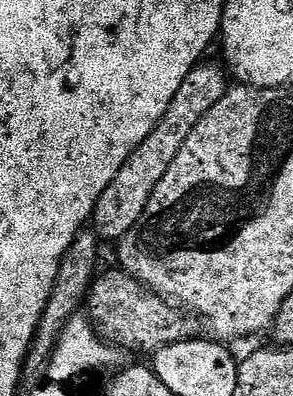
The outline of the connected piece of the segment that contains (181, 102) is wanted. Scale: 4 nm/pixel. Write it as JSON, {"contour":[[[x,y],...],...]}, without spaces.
{"contour":[[[198,63],[188,78],[184,78],[180,90],[176,90],[176,98],[172,98],[156,130],[152,130],[152,134],[148,134],[148,138],[136,146],[128,162],[120,166],[120,174],[112,178],[112,186],[100,194],[98,204],[94,207],[92,228],[103,241],[121,240],[128,230],[132,230],[132,226],[136,226],[136,222],[140,222],[140,214],[144,214],[144,206],[148,206],[152,190],[156,190],[156,186],[160,186],[160,178],[168,174],[168,166],[172,166],[176,154],[180,154],[180,146],[184,146],[184,142],[188,142],[188,134],[196,130],[196,122],[200,122],[200,118],[204,118],[204,114],[208,114],[208,110],[212,110],[212,106],[216,106],[216,102],[226,96],[228,83],[225,74],[216,65],[206,63]]]}

